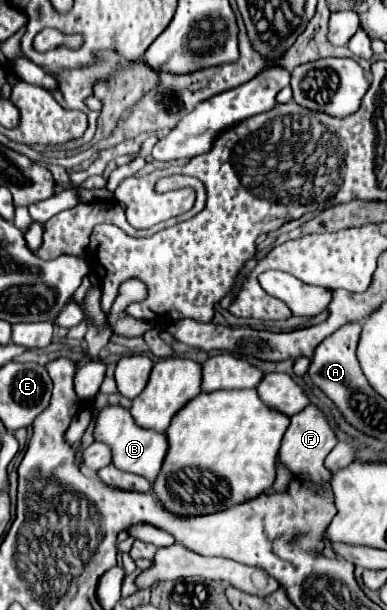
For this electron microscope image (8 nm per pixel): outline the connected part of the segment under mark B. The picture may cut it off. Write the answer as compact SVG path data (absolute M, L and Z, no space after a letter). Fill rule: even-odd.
M106 406L106 408L102 408L100 412L94 414L94 422L96 422L94 440L104 442L104 444L110 446L112 464L118 470L140 474L150 482L156 478L156 474L158 474L158 470L162 466L162 460L166 456L166 450L168 450L168 442L166 442L164 434L136 426L130 412L126 408L122 408L122 406Z

